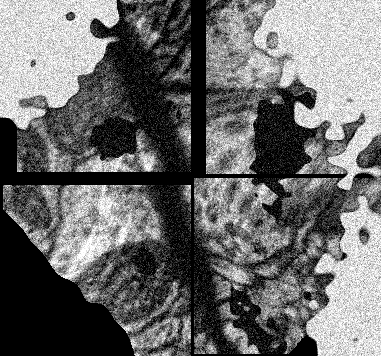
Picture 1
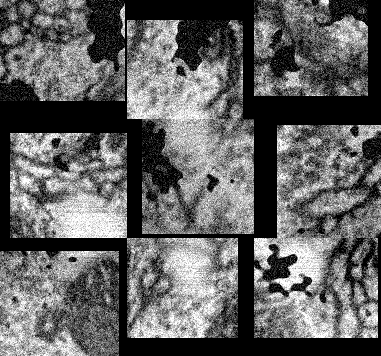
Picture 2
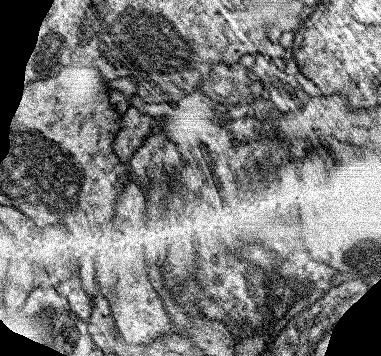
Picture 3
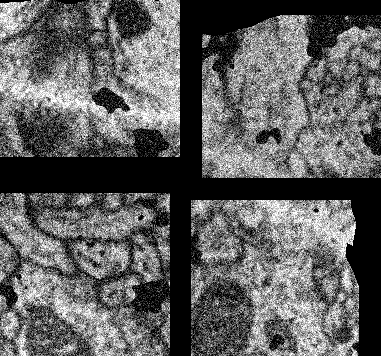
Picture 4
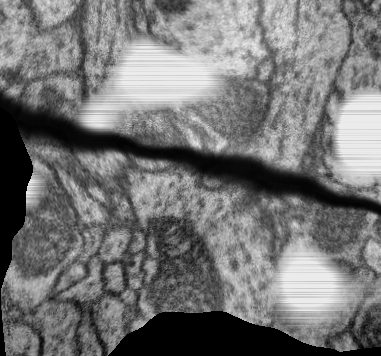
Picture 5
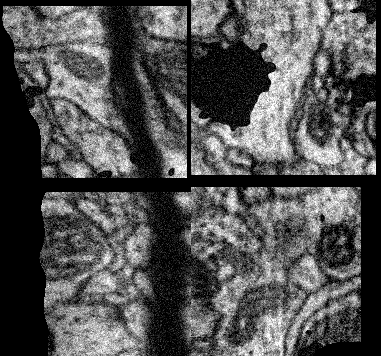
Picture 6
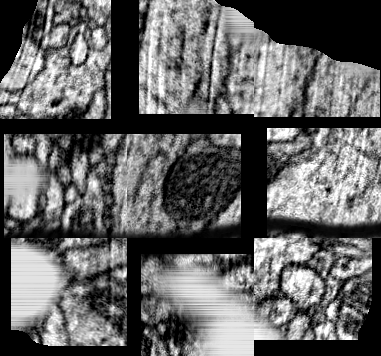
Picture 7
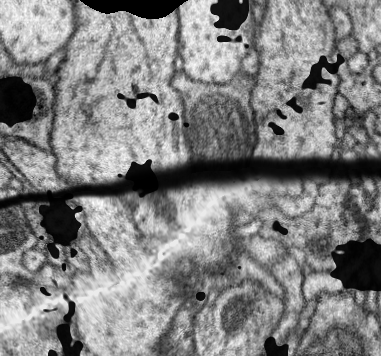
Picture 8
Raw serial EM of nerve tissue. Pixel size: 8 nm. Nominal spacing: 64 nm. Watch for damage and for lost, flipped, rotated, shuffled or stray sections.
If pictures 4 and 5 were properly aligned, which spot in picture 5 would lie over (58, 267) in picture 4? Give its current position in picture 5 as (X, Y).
(175, 173)

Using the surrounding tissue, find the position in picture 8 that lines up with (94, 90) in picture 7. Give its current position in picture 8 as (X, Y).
(348, 102)

